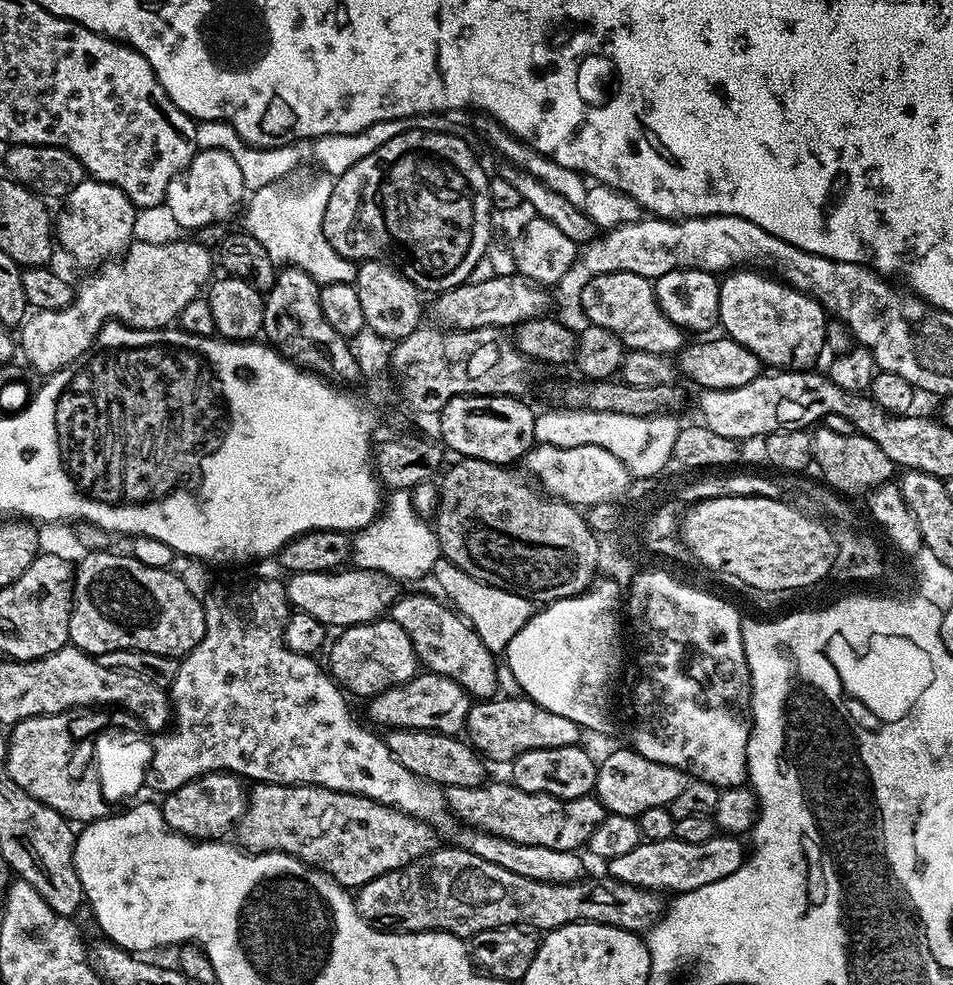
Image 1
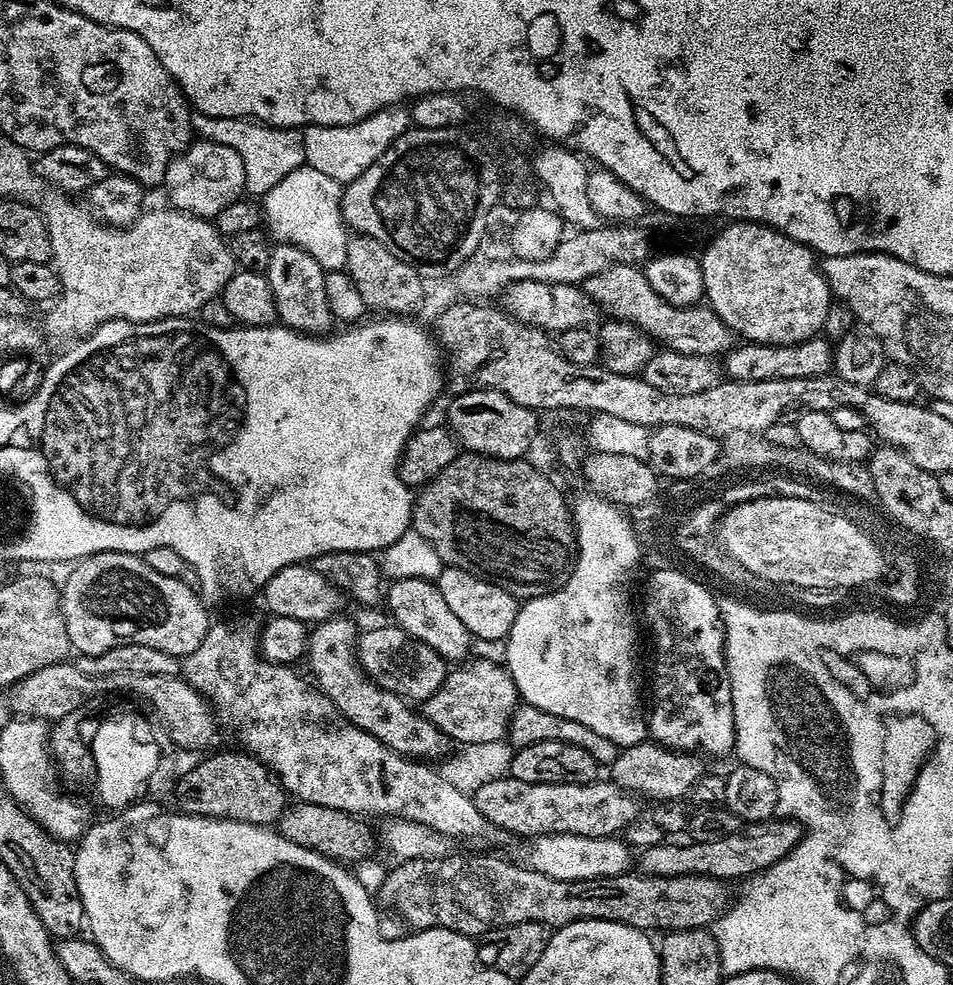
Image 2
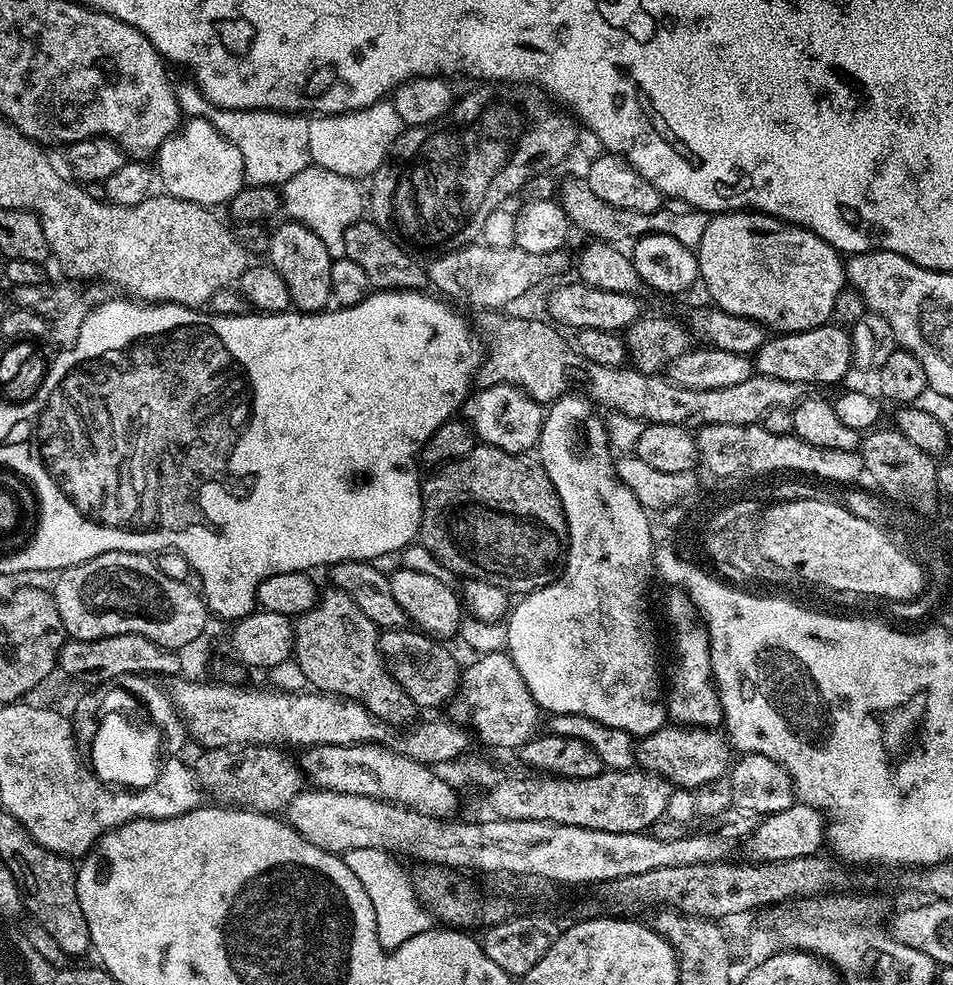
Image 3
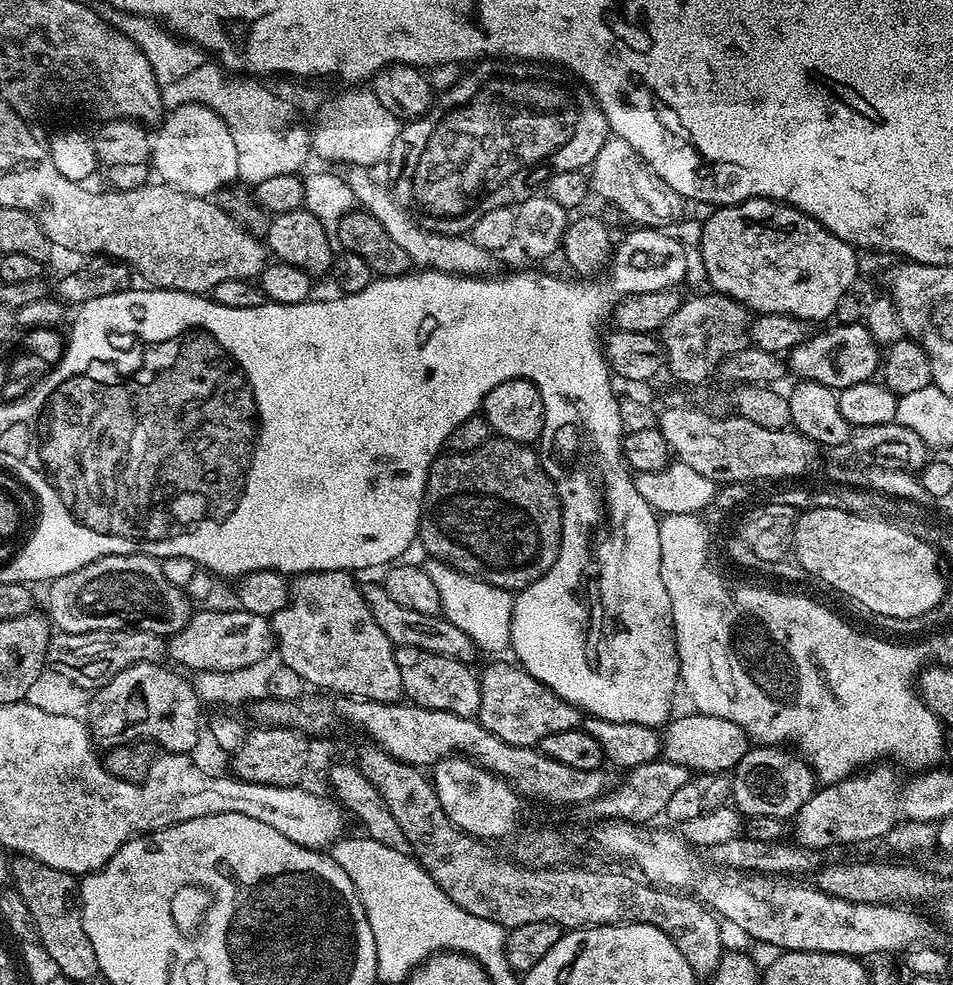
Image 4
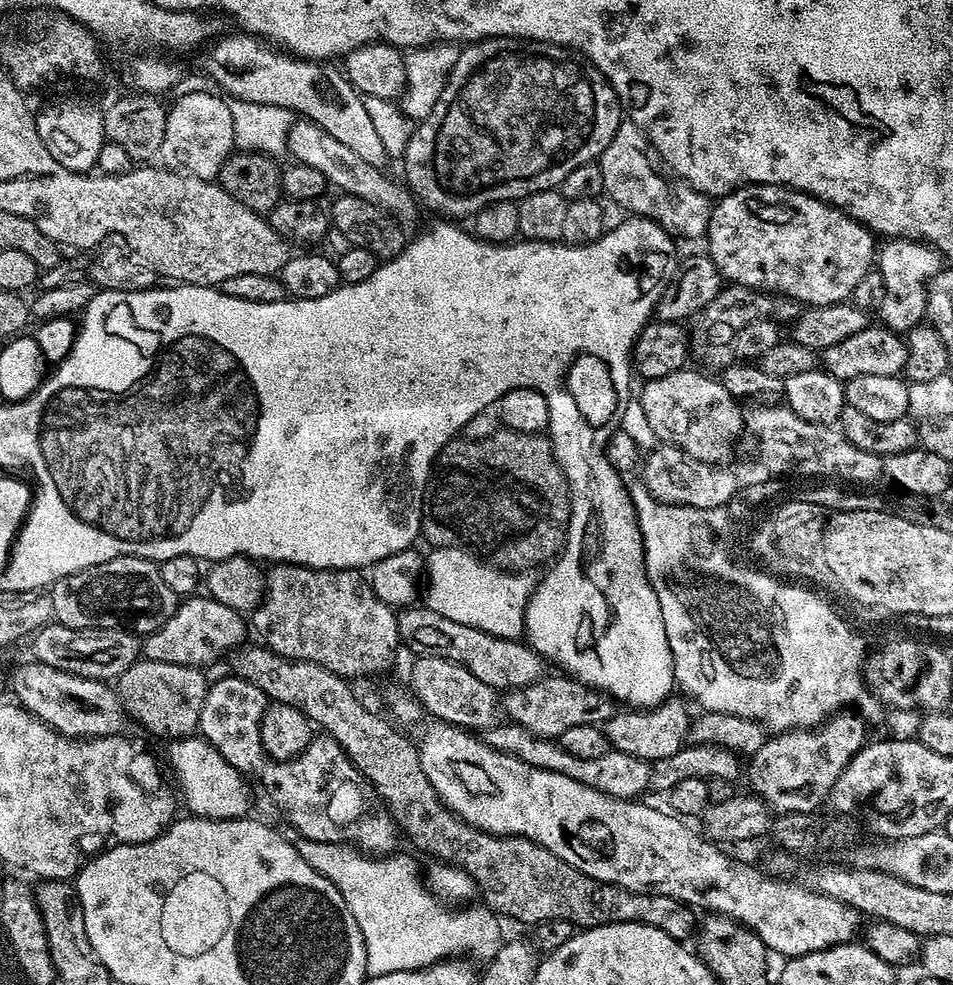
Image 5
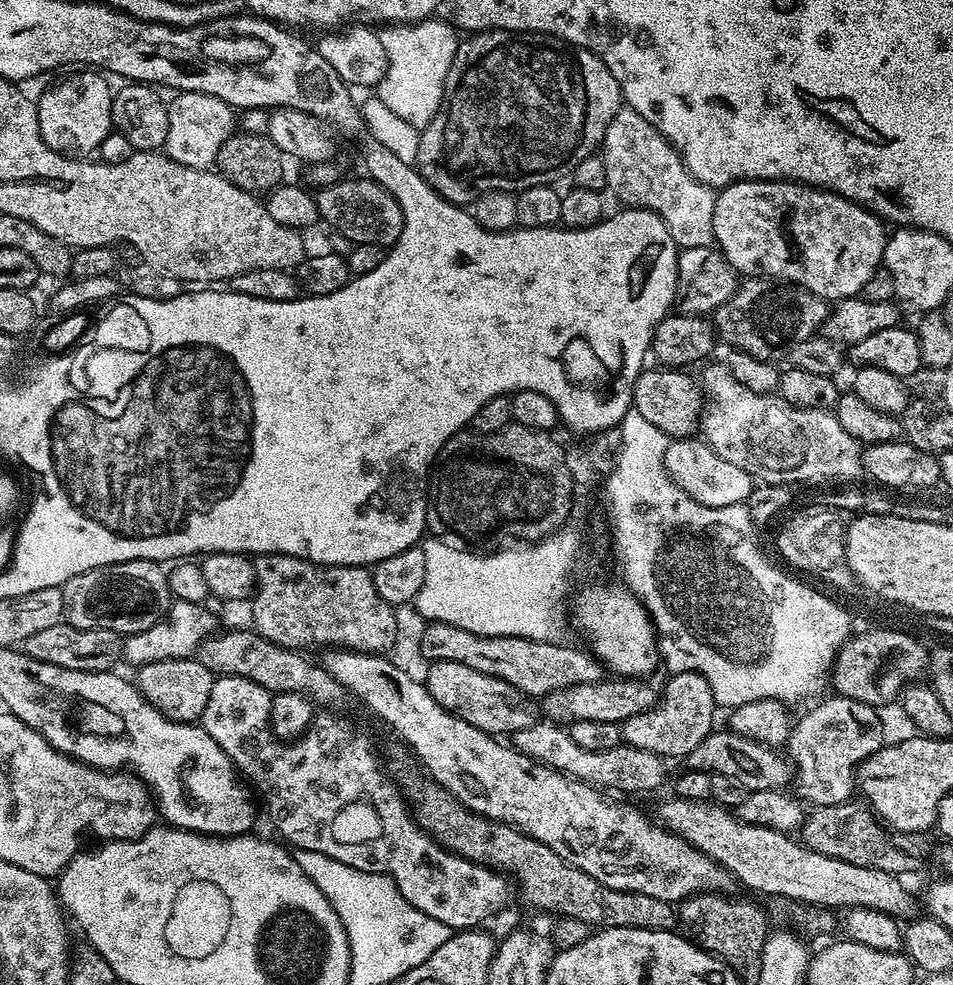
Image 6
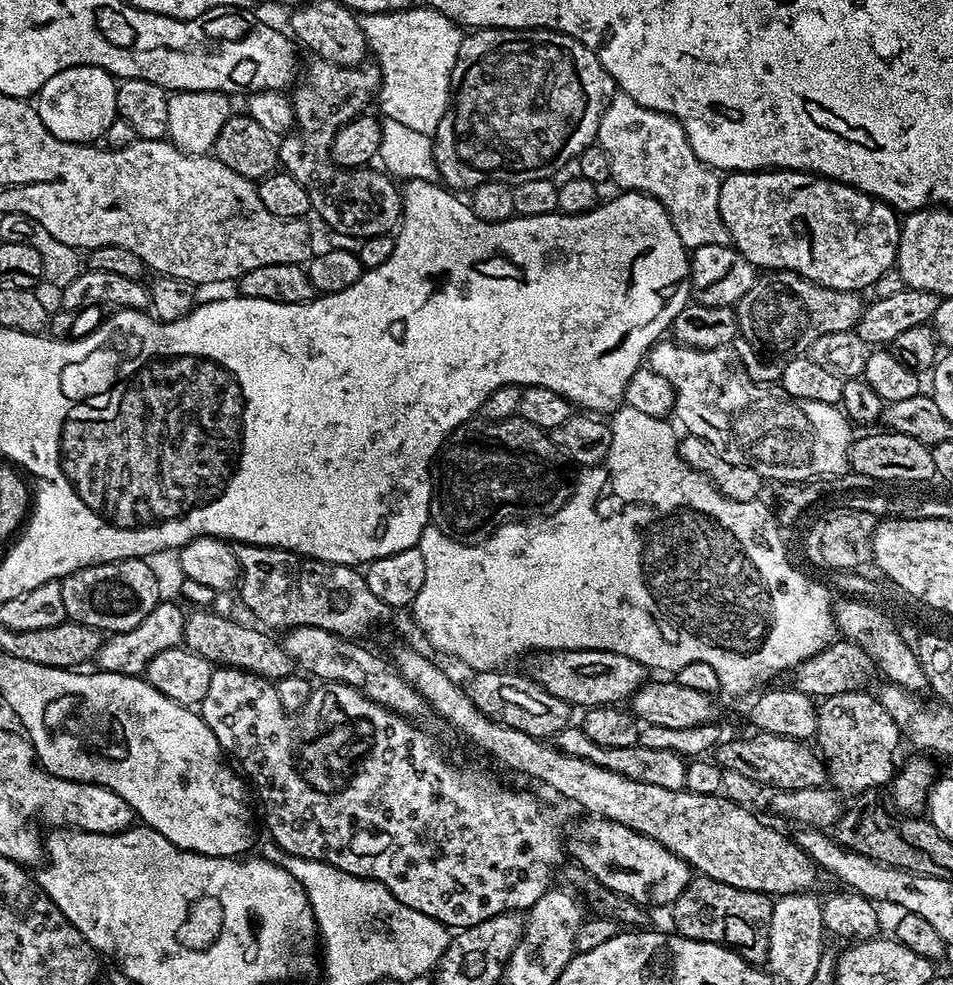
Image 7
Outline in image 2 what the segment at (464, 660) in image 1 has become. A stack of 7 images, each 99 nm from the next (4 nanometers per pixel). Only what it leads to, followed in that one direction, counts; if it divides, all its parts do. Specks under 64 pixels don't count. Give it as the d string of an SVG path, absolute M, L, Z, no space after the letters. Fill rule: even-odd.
M406 577L401 580L392 580L388 585L386 604L388 600L388 608L392 611L393 618L396 619L393 620L395 627L410 634L418 642L430 646L430 650L434 650L446 662L463 661L465 659L463 656L473 651L473 635L447 606L433 581ZM388 585L390 585L389 588Z

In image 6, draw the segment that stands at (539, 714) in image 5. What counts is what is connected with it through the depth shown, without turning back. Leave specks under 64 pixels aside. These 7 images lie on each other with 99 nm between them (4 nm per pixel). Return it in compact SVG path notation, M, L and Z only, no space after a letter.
M605 678L598 683L570 686L554 690L542 697L543 715L553 722L592 719L594 722L614 722L621 725L635 721L638 714L649 712L658 703L658 692L642 678Z

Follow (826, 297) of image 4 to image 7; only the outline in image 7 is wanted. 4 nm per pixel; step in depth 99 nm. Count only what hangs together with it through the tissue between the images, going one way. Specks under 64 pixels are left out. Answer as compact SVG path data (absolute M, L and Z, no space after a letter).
M765 170L727 173L720 182L718 210L731 247L760 270L797 272L799 276L827 288L860 292L871 289L872 284L896 263L902 223L897 209L875 196L867 196L858 188L817 176L815 172Z

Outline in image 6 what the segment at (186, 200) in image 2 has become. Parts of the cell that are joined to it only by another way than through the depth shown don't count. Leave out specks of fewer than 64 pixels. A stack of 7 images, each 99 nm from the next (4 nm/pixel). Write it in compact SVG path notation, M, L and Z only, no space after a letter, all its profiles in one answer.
M180 92L168 104L168 117L170 118L170 130L166 134L166 142L163 151L174 162L178 162L187 168L208 170L213 167L218 158L218 150L222 150L222 142L233 135L234 132L234 109L232 105L222 102L222 98L214 98L210 94L201 92Z

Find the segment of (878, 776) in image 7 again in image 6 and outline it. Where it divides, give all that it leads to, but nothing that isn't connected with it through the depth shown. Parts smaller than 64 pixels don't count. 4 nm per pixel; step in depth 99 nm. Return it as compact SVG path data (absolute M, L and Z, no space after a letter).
M835 694L829 700L821 699L804 717L797 719L792 725L792 733L786 745L786 756L794 762L794 792L805 805L821 808L827 804L840 804L853 795L856 782L856 769L866 758L870 758L886 743L884 728L880 725L880 716L873 705L858 702L854 698L846 698Z

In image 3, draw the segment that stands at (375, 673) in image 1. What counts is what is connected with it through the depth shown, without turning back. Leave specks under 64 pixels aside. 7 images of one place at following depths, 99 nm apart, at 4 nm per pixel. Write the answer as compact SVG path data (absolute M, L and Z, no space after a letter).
M411 627L389 628L379 633L380 657L384 660L386 670L410 694L417 709L436 708L439 704L447 705L460 687L461 665L456 665L452 652L443 648L439 639L425 636Z

